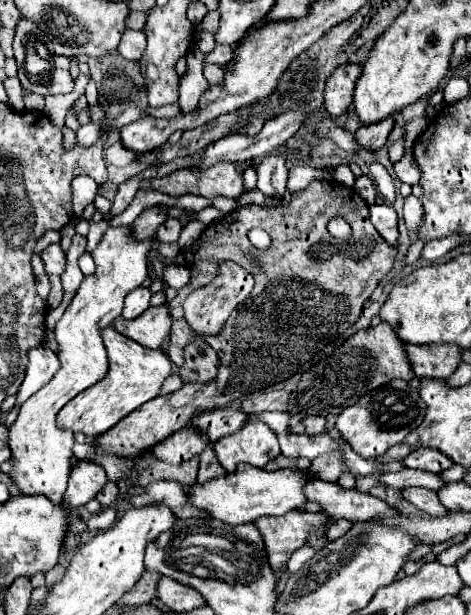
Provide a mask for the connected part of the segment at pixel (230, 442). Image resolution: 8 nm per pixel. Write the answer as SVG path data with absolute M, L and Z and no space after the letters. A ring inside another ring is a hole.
M260 420L248 422L236 434L218 438L216 442L212 442L212 448L218 462L228 474L234 472L240 462L264 468L280 454L276 434Z

